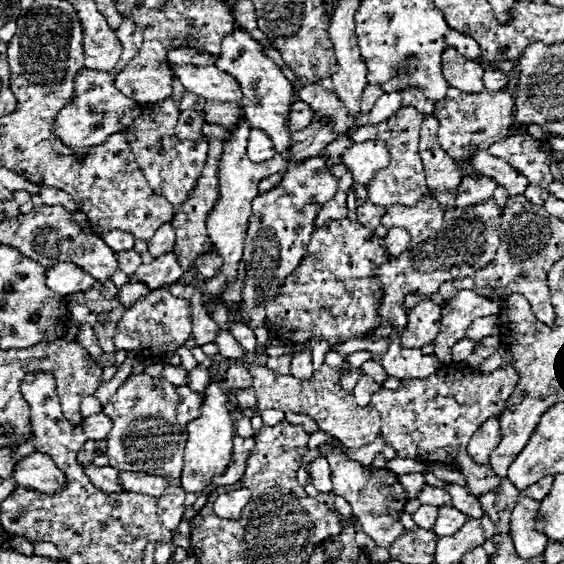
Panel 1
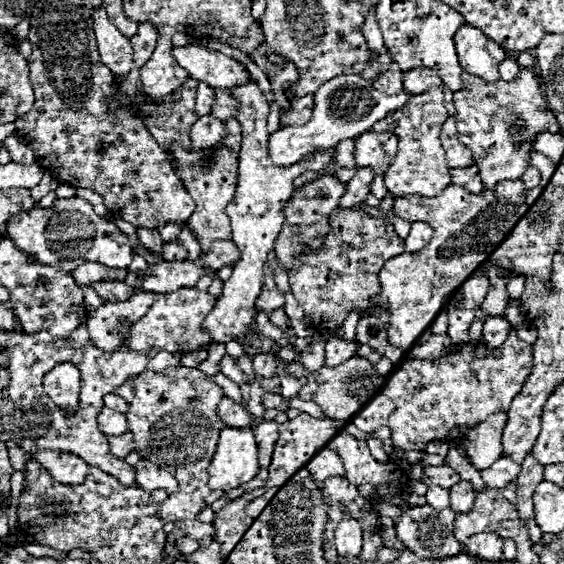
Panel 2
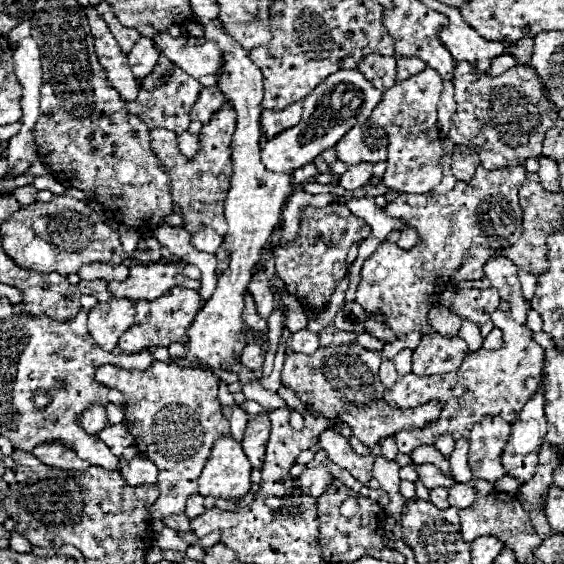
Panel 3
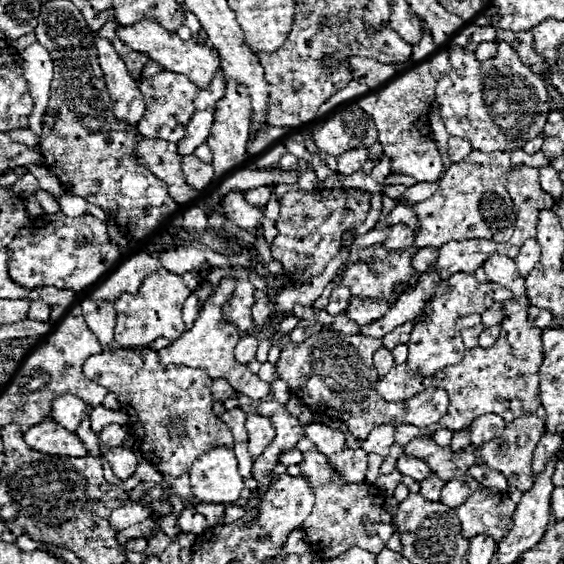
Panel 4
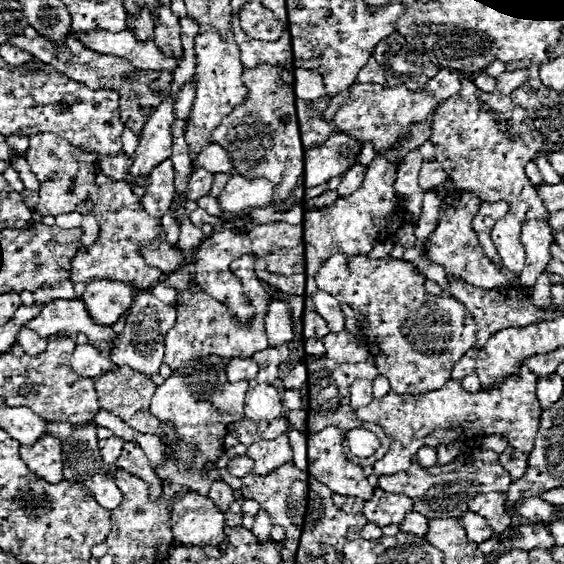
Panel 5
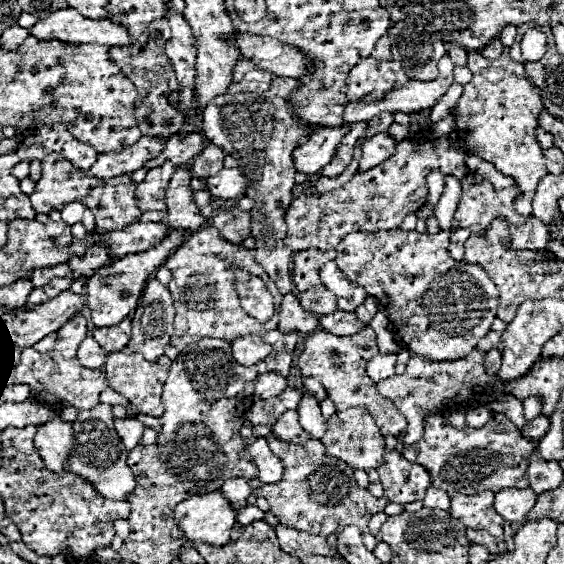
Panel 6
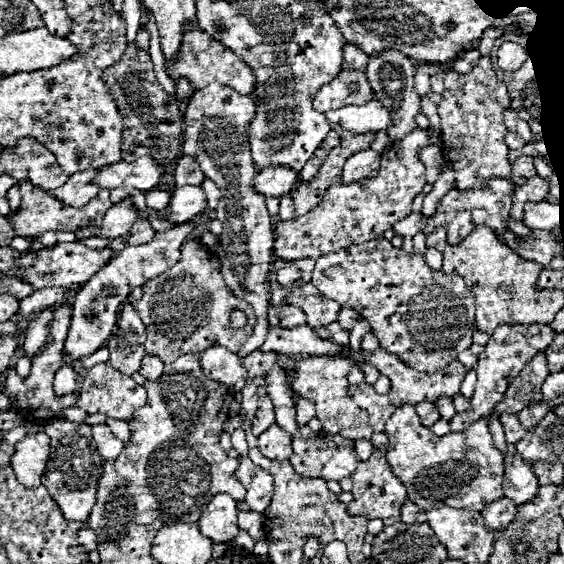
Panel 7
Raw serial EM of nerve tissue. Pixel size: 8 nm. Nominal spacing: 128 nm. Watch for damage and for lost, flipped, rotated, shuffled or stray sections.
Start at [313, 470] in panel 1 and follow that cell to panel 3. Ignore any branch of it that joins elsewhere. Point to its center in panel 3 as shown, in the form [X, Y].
[313, 482]

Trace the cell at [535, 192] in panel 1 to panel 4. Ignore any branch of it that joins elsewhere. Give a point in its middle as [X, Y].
[554, 147]

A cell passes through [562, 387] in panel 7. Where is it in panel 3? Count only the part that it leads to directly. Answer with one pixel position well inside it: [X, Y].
[490, 384]

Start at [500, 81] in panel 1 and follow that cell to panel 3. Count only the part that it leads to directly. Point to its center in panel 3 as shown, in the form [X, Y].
[504, 62]

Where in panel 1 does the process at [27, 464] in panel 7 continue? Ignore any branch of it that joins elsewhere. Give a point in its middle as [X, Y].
[38, 471]

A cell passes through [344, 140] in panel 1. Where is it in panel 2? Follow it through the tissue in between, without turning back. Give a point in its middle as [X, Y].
[345, 154]

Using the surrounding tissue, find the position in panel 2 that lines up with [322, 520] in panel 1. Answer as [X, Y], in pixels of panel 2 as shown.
[338, 504]

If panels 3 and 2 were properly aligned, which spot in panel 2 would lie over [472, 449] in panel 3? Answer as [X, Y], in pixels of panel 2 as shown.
[466, 444]

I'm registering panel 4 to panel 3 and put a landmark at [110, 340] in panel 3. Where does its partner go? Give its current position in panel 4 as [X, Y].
[102, 331]

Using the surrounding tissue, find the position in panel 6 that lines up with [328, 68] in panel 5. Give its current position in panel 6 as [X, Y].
[340, 45]

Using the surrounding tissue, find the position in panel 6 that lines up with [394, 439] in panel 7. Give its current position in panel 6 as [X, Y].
[415, 425]

